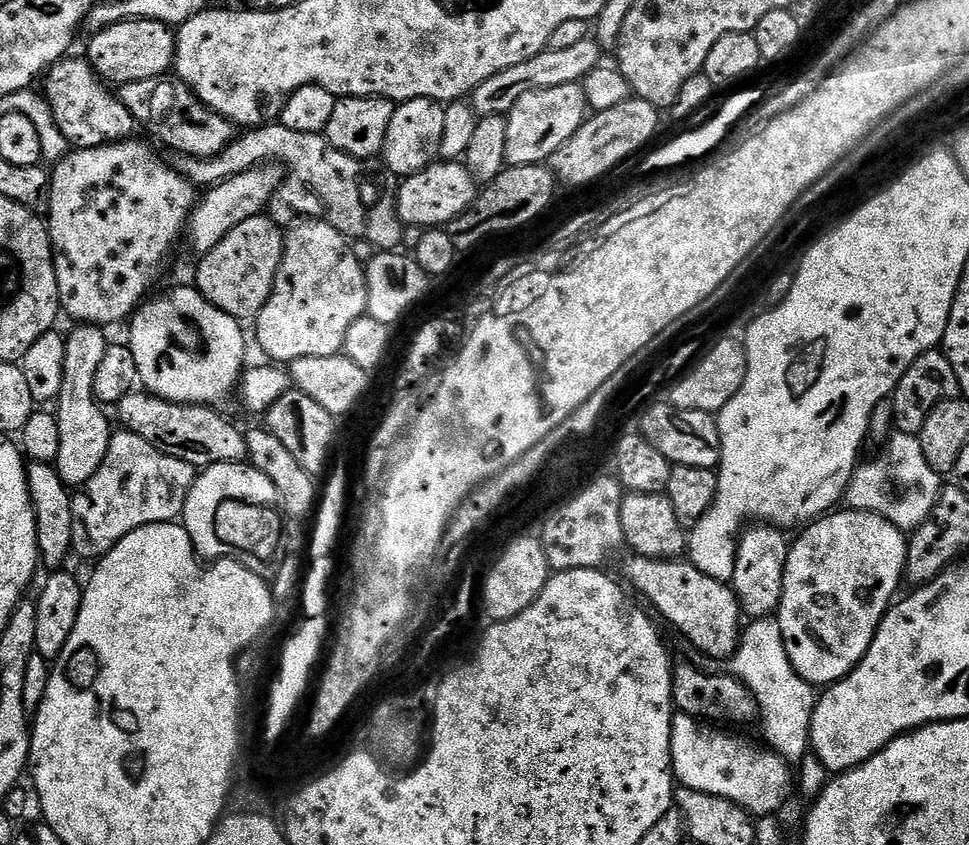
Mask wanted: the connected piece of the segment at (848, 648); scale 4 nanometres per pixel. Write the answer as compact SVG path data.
M843 510L844 512L836 512L833 511L831 514L821 515L819 518L811 521L803 529L804 532L800 537L797 538L796 541L791 541L789 550L788 550L788 561L786 562L786 566L784 567L784 593L782 594L782 598L780 599L780 606L778 609L778 623L780 625L780 629L782 630L782 642L786 646L786 654L790 658L790 662L794 666L794 670L800 677L805 680L806 683L813 686L821 686L820 684L824 684L823 686L831 686L836 683L838 680L844 679L845 676L848 675L849 672L852 671L853 668L856 667L857 664L860 663L861 660L864 659L864 655L868 652L868 647L872 645L872 639L876 637L876 631L880 629L880 624L884 620L884 615L888 612L890 605L893 603L892 595L896 592L896 587L899 586L900 580L902 584L902 577L906 572L906 565L908 563L908 540L906 539L905 533L900 530L898 525L892 525L890 522L886 520L884 517L880 517L876 513L870 513L865 511L853 511L853 510Z

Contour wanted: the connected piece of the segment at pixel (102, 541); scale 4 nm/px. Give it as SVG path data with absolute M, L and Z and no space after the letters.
M116 430L113 431L108 453L97 474L116 474L120 476L120 484L122 480L126 480L128 508L124 514L114 514L114 508L106 510L106 514L84 514L88 536L96 545L107 547L108 544L116 544L138 527L146 527L148 523L179 521L183 504L188 501L188 492L196 481L198 470L190 462L159 452L153 444L146 442L138 434Z

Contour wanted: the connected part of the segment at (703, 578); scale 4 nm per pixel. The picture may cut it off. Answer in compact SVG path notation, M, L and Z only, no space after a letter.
M643 558L635 561L636 569L632 572L632 580L636 588L661 612L668 616L668 620L701 652L712 660L724 660L735 656L736 649L742 635L742 613L740 599L735 592L723 580L715 580L710 574L698 570L684 558L661 558L658 560L646 560Z

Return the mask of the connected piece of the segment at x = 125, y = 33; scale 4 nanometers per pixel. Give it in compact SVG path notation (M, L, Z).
M129 19L97 31L87 55L105 81L136 84L139 80L155 81L163 72L171 73L176 63L177 33L158 20Z

